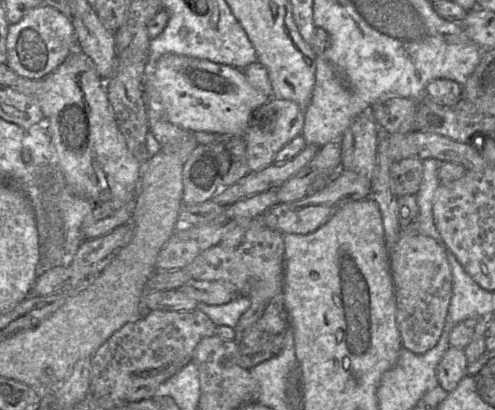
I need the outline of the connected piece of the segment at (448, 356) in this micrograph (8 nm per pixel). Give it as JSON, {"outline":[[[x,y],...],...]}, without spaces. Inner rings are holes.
{"outline":[[[449,347],[436,368],[439,385],[452,392],[466,373],[468,362],[462,349]]]}

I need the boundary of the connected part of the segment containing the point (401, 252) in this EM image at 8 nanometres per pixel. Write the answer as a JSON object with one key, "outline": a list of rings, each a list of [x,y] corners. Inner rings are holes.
{"outline":[[[400,229],[399,240],[389,254],[389,266],[402,345],[415,354],[424,354],[441,336],[452,296],[452,272],[446,252],[431,237]]]}

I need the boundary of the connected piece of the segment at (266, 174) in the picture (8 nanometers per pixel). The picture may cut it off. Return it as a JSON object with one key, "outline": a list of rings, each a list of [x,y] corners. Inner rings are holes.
{"outline":[[[307,145],[291,161],[276,165],[271,163],[266,168],[250,172],[231,186],[218,192],[211,201],[228,207],[253,195],[261,194],[272,188],[278,188],[293,175],[304,168],[318,153],[319,147]]]}

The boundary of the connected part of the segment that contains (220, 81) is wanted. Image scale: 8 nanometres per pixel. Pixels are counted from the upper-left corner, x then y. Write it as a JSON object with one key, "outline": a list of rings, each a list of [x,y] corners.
{"outline":[[[165,54],[152,66],[150,66],[143,83],[143,94],[146,108],[149,106],[153,111],[160,111],[170,123],[186,129],[191,132],[208,132],[220,134],[223,136],[239,136],[244,138],[245,131],[250,124],[252,115],[262,105],[266,104],[272,96],[265,95],[250,85],[242,69],[235,68],[229,65],[217,64],[208,60],[198,59],[177,54]]]}

